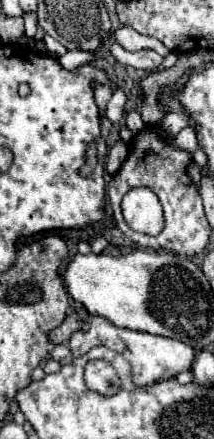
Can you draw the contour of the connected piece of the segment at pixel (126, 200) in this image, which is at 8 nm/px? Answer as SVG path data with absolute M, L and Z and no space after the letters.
M147 189L129 191L123 197L121 207L127 225L135 231L141 231L145 235L157 235L165 227L161 203Z

